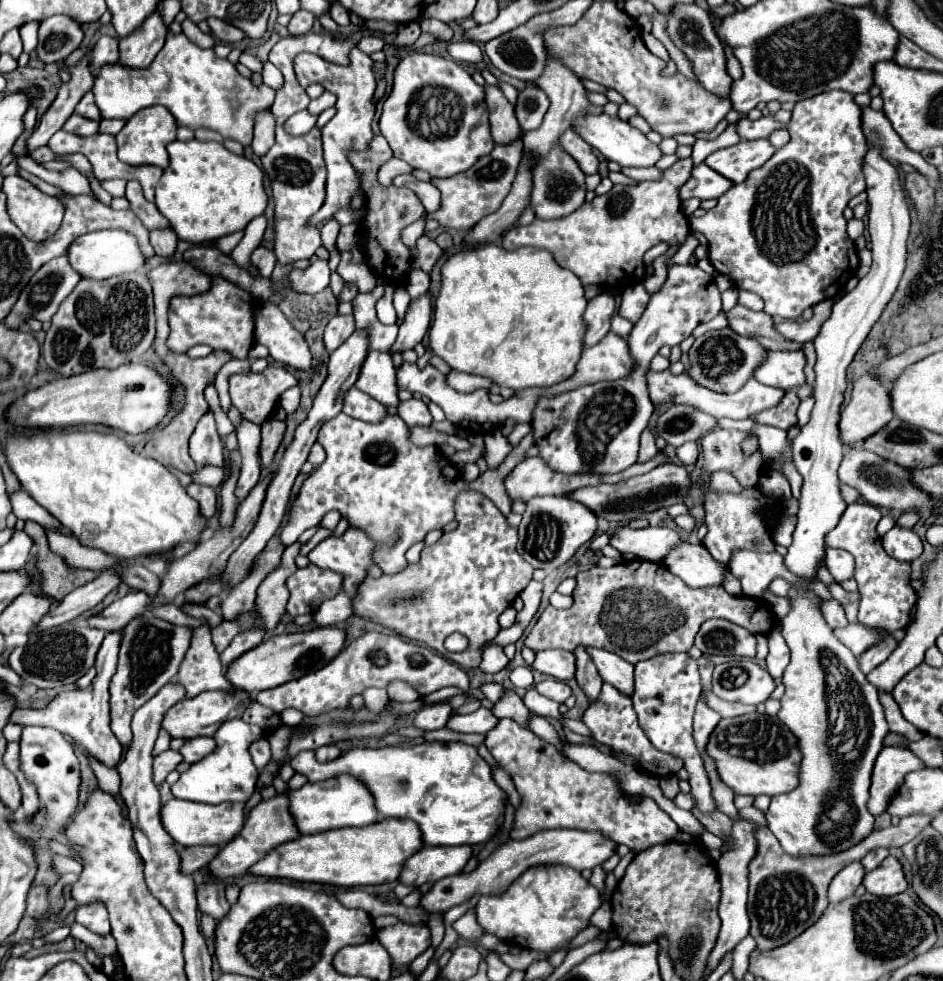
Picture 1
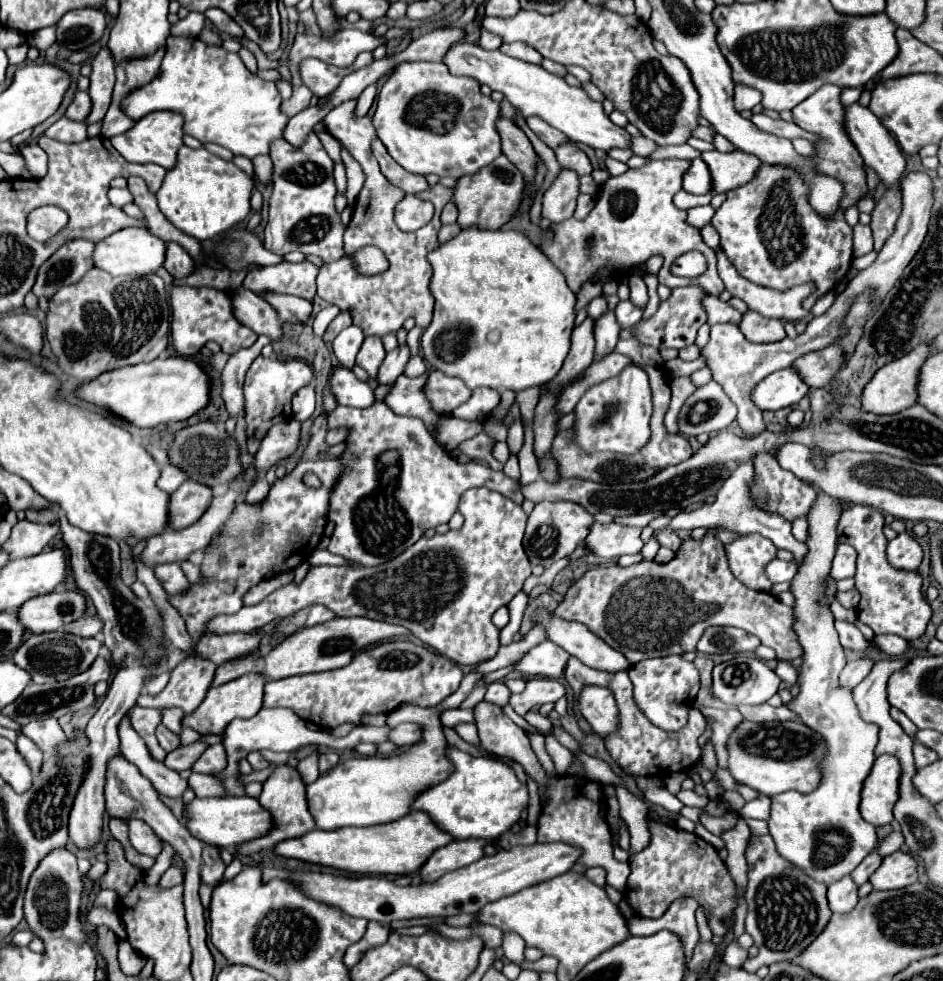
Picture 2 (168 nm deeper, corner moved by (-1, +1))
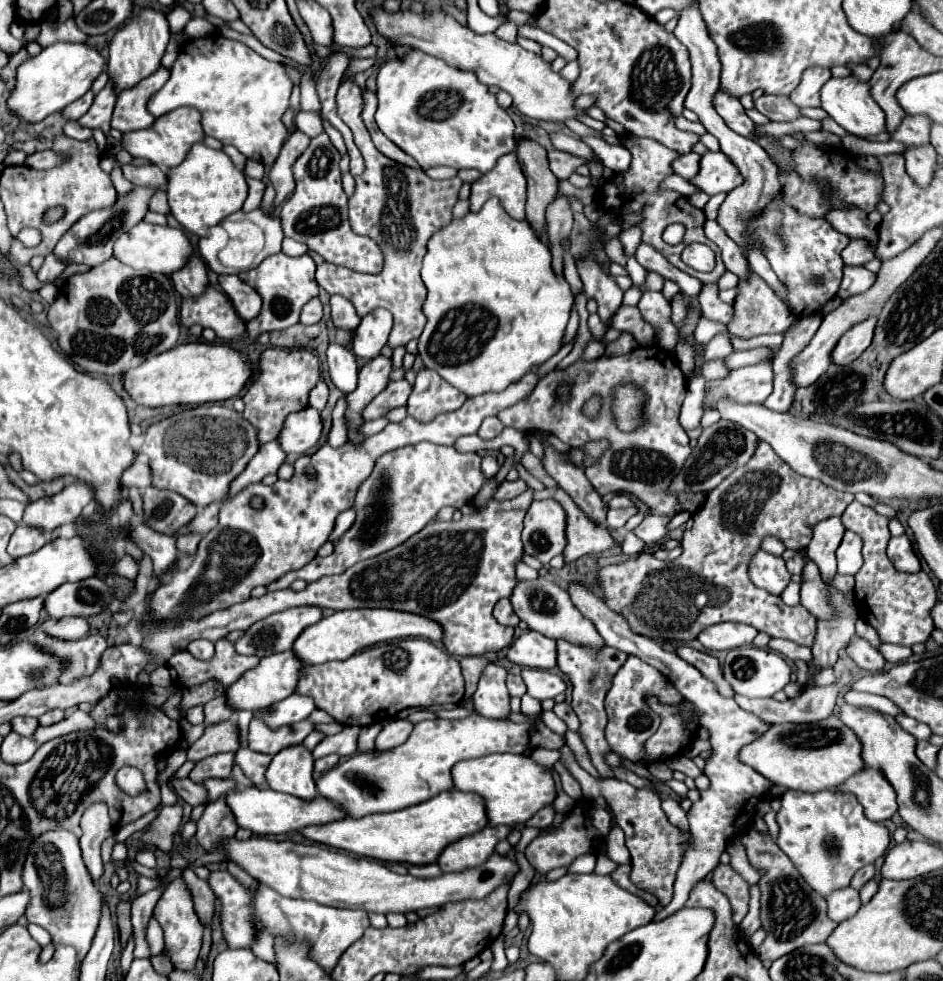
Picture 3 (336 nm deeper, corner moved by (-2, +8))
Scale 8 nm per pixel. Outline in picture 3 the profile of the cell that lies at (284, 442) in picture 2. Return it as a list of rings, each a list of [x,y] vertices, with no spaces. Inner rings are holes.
[[[307,407],[297,413],[287,415],[277,441],[285,453],[303,455],[305,451],[309,451],[311,447],[317,445],[319,435],[321,435],[319,411]]]

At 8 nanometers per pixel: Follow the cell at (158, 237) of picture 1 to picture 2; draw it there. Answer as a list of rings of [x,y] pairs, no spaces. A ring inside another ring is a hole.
[[[168,242],[164,268],[170,272],[170,276],[174,280],[180,280],[182,276],[188,276],[190,272],[196,270],[196,262],[192,260],[192,256],[182,246],[178,246],[174,242]]]

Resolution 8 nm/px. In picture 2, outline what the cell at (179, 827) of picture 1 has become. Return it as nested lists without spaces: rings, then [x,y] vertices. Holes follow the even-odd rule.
[[[232,796],[232,798],[194,798],[192,804],[184,810],[188,816],[186,828],[190,832],[212,846],[220,848],[234,848],[254,838],[260,838],[272,830],[272,814],[260,806],[256,798],[250,796]]]

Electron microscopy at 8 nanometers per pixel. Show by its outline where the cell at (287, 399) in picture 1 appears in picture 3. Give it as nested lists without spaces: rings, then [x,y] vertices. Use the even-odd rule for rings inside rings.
[[[321,379],[321,381],[309,391],[309,407],[321,411],[321,409],[325,407],[325,403],[327,403],[327,397],[329,397],[329,389],[327,389],[325,381]]]

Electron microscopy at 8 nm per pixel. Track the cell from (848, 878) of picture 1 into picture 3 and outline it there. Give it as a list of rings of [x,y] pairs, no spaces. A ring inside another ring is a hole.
[[[843,887],[843,889],[833,891],[827,897],[827,903],[829,903],[829,917],[837,923],[843,919],[849,919],[861,907],[859,891],[853,887]]]

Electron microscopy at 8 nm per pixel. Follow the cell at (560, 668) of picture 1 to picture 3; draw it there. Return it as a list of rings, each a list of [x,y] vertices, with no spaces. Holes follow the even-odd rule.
[[[529,629],[511,643],[507,649],[507,661],[521,667],[553,669],[551,665],[557,667],[557,641]]]

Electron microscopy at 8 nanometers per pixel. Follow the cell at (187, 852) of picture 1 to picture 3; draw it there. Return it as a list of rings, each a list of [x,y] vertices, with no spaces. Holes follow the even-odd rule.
[[[167,883],[161,885],[161,887],[155,887],[151,891],[147,891],[145,895],[137,897],[133,901],[133,931],[135,931],[135,957],[149,957],[149,947],[147,947],[147,941],[145,941],[145,931],[147,931],[147,921],[153,913],[153,907],[155,907],[155,901],[163,895]]]

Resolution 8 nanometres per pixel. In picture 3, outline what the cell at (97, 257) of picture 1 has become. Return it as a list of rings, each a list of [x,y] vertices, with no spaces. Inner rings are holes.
[[[137,223],[133,229],[119,235],[113,247],[113,257],[133,269],[149,269],[155,273],[169,275],[173,269],[181,269],[185,265],[185,257],[193,253],[189,239],[181,229],[173,229],[169,225],[151,225],[151,223]]]

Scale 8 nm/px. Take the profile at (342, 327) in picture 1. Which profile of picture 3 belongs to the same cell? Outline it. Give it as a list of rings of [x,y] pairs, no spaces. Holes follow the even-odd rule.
[[[339,295],[331,297],[331,319],[337,329],[347,329],[347,331],[357,329],[359,321],[361,321],[353,309],[353,303]]]

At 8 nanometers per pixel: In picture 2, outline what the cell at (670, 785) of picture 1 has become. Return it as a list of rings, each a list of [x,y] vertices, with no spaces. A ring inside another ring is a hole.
[[[681,789],[676,797],[686,806],[703,808],[705,807],[709,799],[707,797],[698,796],[693,790]]]

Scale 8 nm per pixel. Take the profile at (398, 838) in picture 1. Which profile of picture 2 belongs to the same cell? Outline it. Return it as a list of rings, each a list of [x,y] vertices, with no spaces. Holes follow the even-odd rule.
[[[410,812],[400,820],[366,826],[366,828],[340,828],[340,830],[312,830],[300,838],[282,840],[276,844],[276,854],[286,858],[298,858],[312,864],[332,866],[354,874],[416,874],[418,868],[432,856],[440,846],[450,844],[454,838],[448,832],[436,828],[426,812]]]

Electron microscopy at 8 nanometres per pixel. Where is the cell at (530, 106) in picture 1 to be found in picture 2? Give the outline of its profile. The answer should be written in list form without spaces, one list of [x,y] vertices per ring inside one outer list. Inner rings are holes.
[[[528,118],[526,124],[528,124],[528,128],[530,128],[546,146],[550,146],[552,150],[556,150],[558,146],[562,146],[562,144],[568,142],[568,138],[566,138],[562,132],[556,132],[556,128],[552,128],[550,124],[546,124],[546,122],[540,120],[540,118]]]

